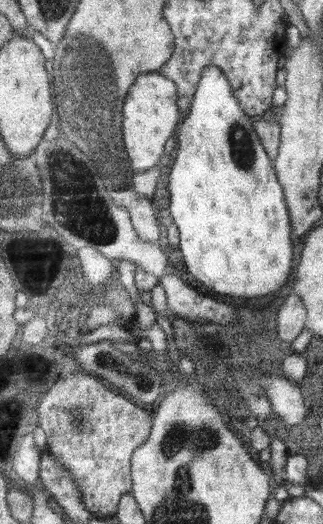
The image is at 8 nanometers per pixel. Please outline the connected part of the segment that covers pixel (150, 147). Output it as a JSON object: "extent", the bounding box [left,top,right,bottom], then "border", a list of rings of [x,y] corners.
{"extent":[121,72,183,173],"border":[[[158,72],[140,73],[130,85],[123,106],[121,132],[134,173],[157,166],[160,156],[164,153],[166,142],[175,136],[183,117],[182,112],[178,110],[177,96],[176,84]]]}

